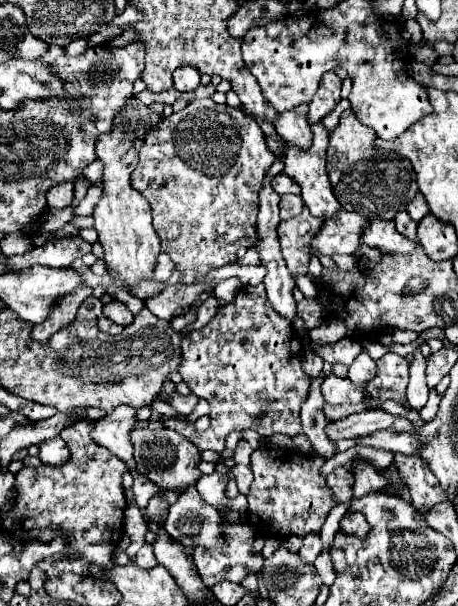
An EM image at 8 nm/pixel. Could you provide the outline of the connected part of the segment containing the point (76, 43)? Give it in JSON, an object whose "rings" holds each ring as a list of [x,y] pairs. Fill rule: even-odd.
{"rings":[[[86,38],[75,39],[67,47],[64,48],[65,54],[70,56],[77,56],[83,53],[88,48]]]}

